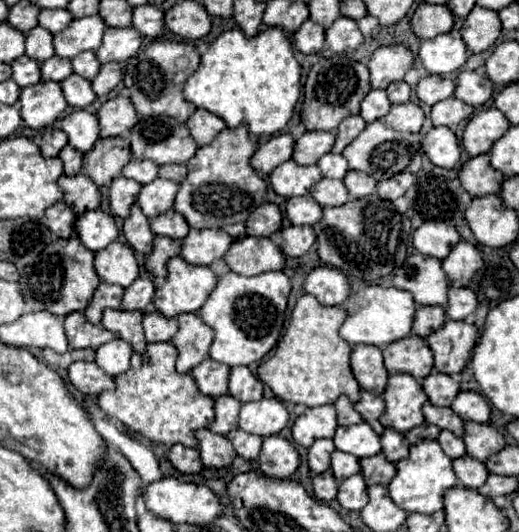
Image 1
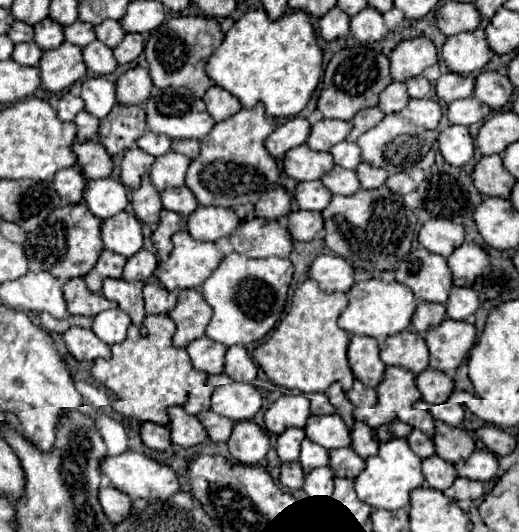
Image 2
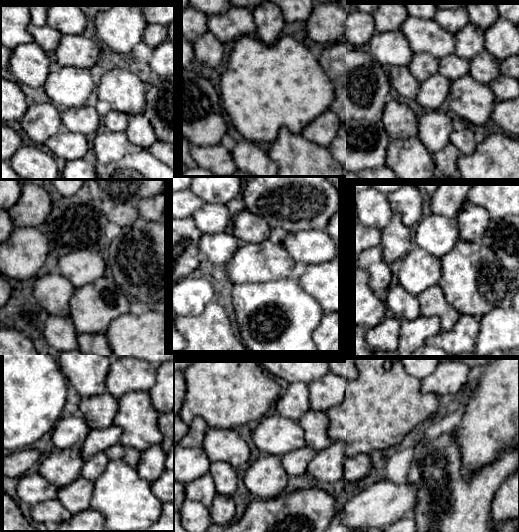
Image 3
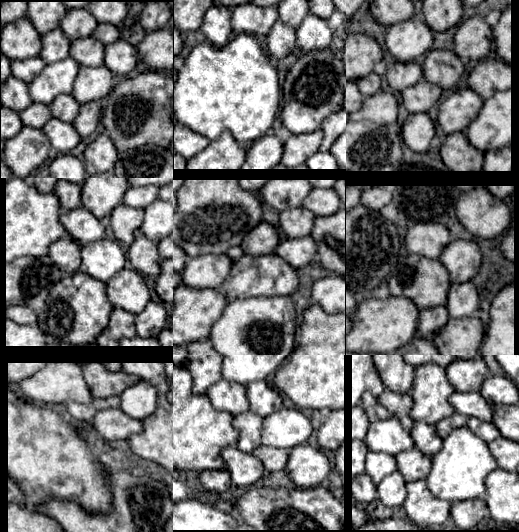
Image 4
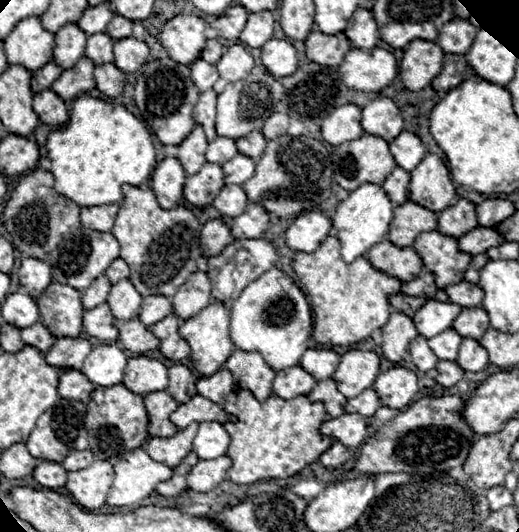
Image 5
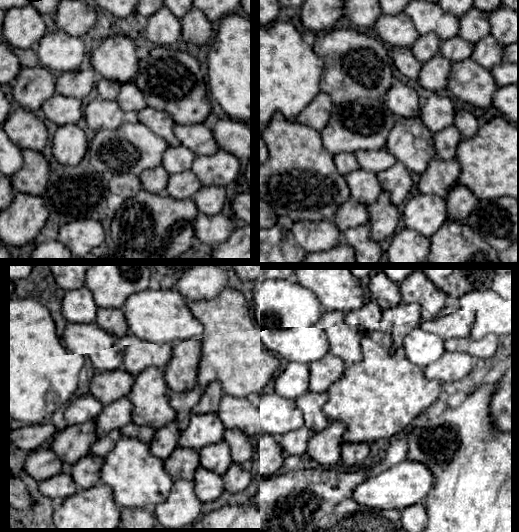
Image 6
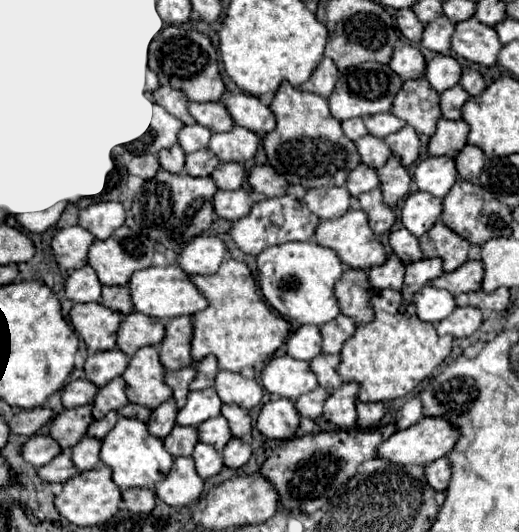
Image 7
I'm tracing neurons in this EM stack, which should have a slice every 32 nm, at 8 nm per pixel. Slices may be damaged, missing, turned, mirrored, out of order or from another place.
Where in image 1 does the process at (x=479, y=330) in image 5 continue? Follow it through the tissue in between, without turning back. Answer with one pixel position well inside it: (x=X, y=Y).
(x=376, y=470)

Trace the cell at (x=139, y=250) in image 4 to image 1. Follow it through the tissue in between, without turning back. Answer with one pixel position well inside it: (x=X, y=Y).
(x=136, y=229)

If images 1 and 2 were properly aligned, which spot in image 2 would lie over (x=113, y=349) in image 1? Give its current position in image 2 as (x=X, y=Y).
(x=109, y=318)

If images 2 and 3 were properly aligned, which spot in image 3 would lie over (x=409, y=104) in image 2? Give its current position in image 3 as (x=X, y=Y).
(x=127, y=138)

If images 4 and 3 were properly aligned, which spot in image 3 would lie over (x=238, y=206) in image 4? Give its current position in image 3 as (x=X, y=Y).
(x=263, y=189)

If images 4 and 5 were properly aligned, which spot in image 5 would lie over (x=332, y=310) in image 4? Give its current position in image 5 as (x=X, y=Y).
(x=313, y=248)

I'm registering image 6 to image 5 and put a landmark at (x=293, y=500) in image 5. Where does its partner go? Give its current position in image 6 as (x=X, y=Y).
(x=416, y=449)

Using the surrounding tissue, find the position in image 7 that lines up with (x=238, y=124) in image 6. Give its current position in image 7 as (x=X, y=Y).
(x=255, y=99)

